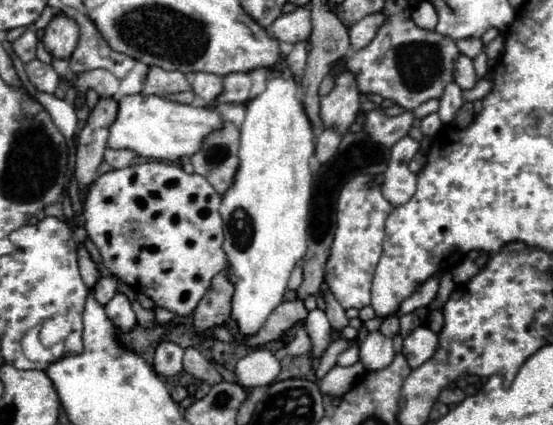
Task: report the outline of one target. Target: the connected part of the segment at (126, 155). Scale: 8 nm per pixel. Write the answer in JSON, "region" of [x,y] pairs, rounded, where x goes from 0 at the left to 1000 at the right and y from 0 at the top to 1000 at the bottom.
{"region":[[[195,348],[192,362],[188,362],[188,376],[210,400],[235,391],[242,372],[246,372],[246,362],[239,353],[203,353],[203,348]]]}

